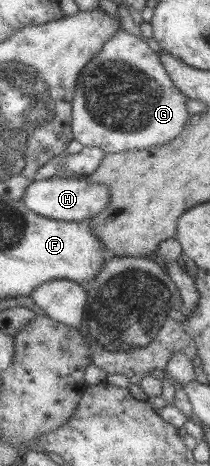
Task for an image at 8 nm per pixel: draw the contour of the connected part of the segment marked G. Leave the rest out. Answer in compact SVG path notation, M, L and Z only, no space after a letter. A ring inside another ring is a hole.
M123 29L113 32L111 38L103 43L97 56L93 56L91 61L83 66L77 80L75 80L75 88L73 88L73 100L71 100L71 133L72 139L81 143L83 147L95 147L99 148L103 154L114 154L124 151L143 151L144 148L151 148L153 146L157 147L166 144L168 141L174 140L183 130L184 125L187 123L187 118L190 114L187 111L188 98L177 90L177 87L173 85L167 71L163 69L161 61L159 61L159 55L155 53L145 41L133 34L127 33Z

